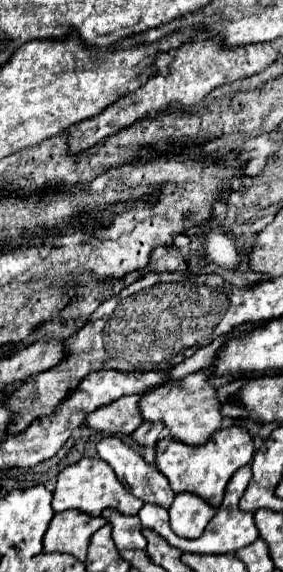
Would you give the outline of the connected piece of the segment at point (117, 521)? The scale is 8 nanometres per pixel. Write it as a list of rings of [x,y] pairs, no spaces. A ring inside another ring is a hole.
[[[105,509],[101,513],[113,527],[113,541],[119,549],[145,549],[147,539],[141,535],[139,517],[123,515],[115,509]]]

